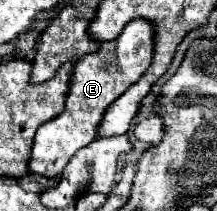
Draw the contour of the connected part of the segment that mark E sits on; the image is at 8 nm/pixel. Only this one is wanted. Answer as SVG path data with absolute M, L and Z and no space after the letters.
M143 20L129 22L117 40L103 42L97 52L79 58L71 72L65 108L59 116L39 126L29 158L29 170L45 178L55 178L63 172L69 158L83 146L95 140L95 128L107 106L117 100L131 84L135 84L149 68L153 56L153 26Z

